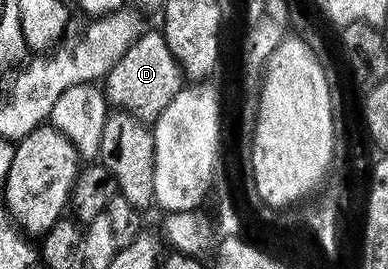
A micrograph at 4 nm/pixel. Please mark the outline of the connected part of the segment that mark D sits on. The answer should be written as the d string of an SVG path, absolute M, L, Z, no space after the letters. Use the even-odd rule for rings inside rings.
M162 33L140 35L105 78L108 104L115 109L126 109L144 121L156 120L184 86L185 76Z

